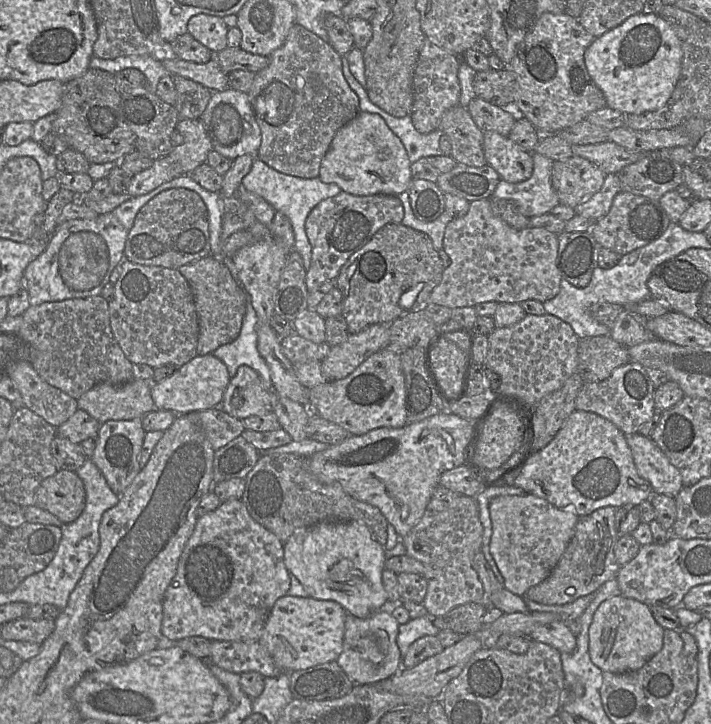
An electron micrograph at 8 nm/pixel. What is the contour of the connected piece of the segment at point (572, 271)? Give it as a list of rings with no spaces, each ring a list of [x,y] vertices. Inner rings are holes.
[[[590,231],[565,232],[557,236],[557,267],[562,279],[577,288],[586,287],[598,266],[598,243]]]

